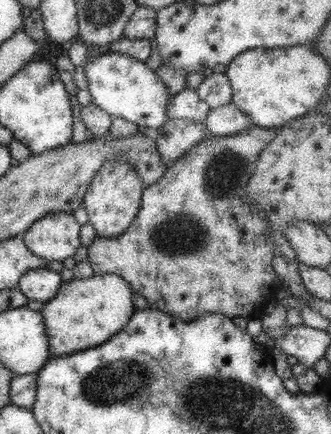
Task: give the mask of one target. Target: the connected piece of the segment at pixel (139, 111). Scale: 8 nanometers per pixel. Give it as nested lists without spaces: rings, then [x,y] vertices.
[[[110,51],[87,62],[83,69],[93,104],[113,118],[122,117],[149,128],[152,133],[167,121],[167,107],[172,97],[161,78],[145,62]]]

